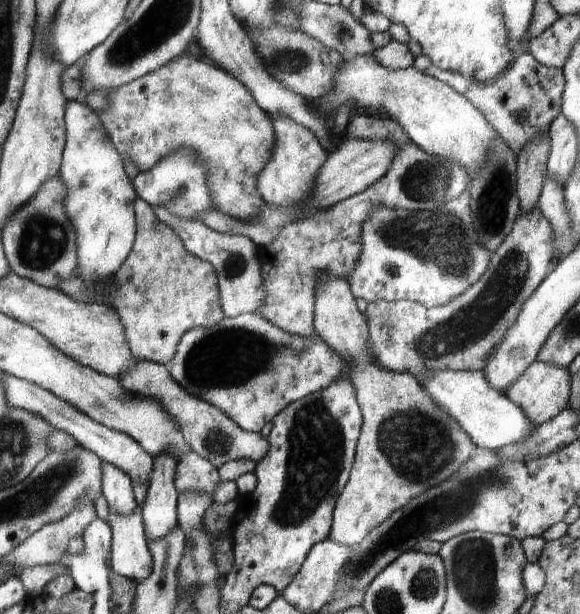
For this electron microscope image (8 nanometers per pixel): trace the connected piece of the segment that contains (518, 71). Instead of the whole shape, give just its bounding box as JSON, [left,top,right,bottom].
[426,50,563,156]

